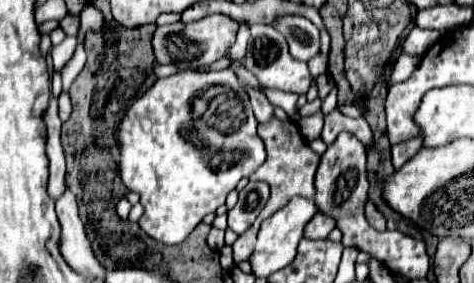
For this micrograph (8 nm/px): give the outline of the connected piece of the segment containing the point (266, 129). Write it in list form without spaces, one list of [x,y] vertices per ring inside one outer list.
[[[272,117],[268,123],[258,123],[258,135],[262,137],[264,145],[266,145],[266,151],[268,151],[268,159],[260,165],[260,169],[256,173],[250,175],[250,181],[264,181],[270,185],[270,199],[266,203],[266,207],[260,211],[260,215],[256,217],[254,225],[242,233],[236,243],[232,245],[234,249],[234,261],[238,265],[238,261],[248,261],[250,253],[254,251],[254,241],[256,241],[256,233],[258,233],[258,227],[260,223],[270,217],[274,211],[282,209],[284,205],[290,203],[292,197],[306,197],[306,199],[312,199],[314,197],[314,173],[316,173],[316,167],[318,167],[318,161],[320,161],[320,155],[312,153],[306,139],[300,135],[300,129],[296,125],[296,121],[288,119],[288,121],[280,121],[276,117]]]

